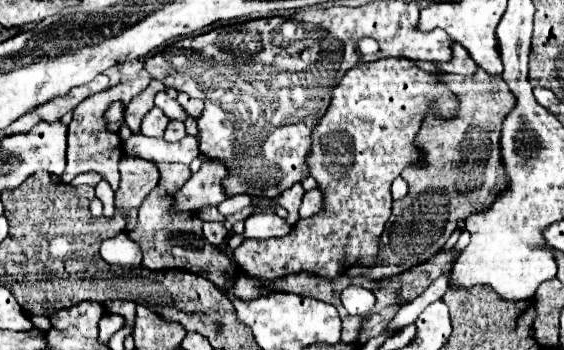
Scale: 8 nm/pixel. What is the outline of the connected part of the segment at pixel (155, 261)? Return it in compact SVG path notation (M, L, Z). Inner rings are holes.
M156 162L156 168L160 172L160 180L156 188L146 196L142 202L142 208L138 210L138 224L132 232L128 232L128 238L136 242L142 250L142 266L150 270L168 270L168 268L180 268L190 270L218 288L224 286L224 282L236 280L236 266L226 256L220 254L220 250L212 244L208 244L202 236L202 220L198 216L190 216L196 212L176 212L172 208L172 196L190 180L192 172L184 164L170 164L170 162Z

